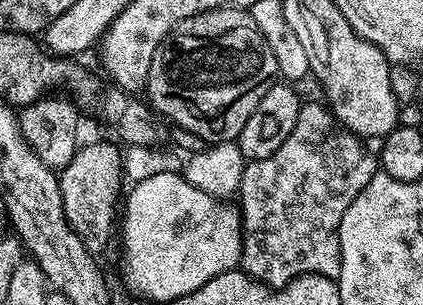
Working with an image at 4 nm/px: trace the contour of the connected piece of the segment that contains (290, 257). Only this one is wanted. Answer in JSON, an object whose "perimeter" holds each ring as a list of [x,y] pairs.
{"perimeter":[[[304,103],[297,113],[293,133],[285,137],[277,153],[252,159],[243,168],[237,192],[237,206],[241,212],[243,229],[242,270],[266,287],[284,287],[302,275],[324,275],[338,280],[341,273],[341,245],[339,226],[345,209],[353,205],[357,193],[373,181],[377,173],[377,159],[366,151],[364,140],[347,130],[323,103]]]}

